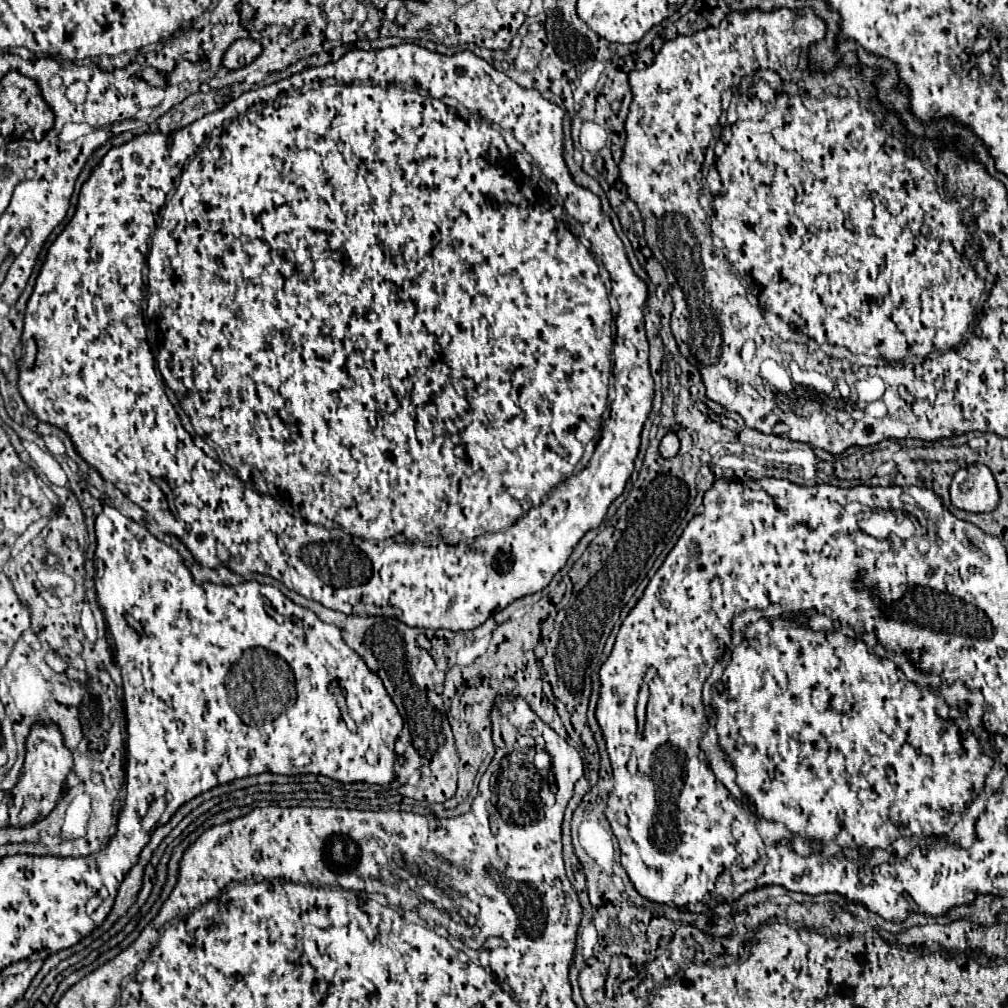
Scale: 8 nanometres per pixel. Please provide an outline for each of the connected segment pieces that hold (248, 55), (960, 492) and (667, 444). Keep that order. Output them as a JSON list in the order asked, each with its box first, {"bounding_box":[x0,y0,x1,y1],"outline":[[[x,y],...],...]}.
[{"bounding_box":[223,39,261,71],"outline":[[[239,39],[227,49],[227,53],[223,57],[223,67],[227,71],[241,69],[241,67],[249,65],[259,53],[261,53],[261,45],[255,39]]]},{"bounding_box":[949,465,999,513],"outline":[[[971,465],[959,469],[953,477],[949,493],[953,507],[969,513],[993,511],[999,503],[995,479],[985,465]]]},{"bounding_box":[659,433,681,459],"outline":[[[667,433],[667,435],[663,437],[661,445],[659,445],[661,457],[665,457],[665,459],[675,457],[675,455],[679,453],[679,449],[681,449],[681,441],[679,441],[679,437],[677,437],[675,433]]]}]

